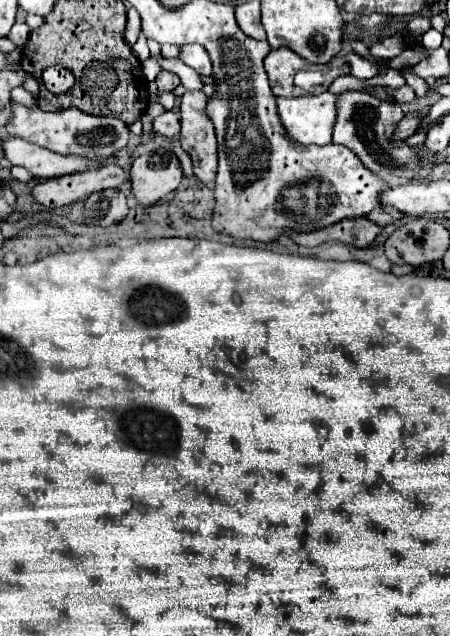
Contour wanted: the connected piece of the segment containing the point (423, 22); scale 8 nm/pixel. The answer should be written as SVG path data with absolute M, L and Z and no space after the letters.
M414 16L408 23L407 29L411 34L422 35L431 28L430 19Z

